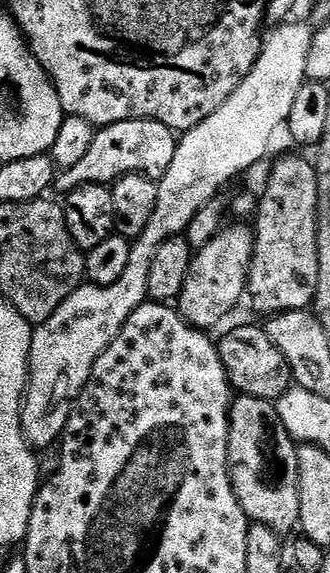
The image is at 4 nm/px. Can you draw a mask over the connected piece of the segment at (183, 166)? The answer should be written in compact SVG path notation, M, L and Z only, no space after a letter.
M285 22L273 27L272 33L263 37L260 46L258 62L246 74L246 78L198 126L194 126L189 132L179 137L174 150L174 162L170 162L170 170L160 177L156 189L158 190L158 206L154 206L154 214L150 218L150 226L142 230L142 234L135 237L130 250L130 266L126 266L126 274L114 282L114 286L98 286L97 284L83 283L73 290L70 298L46 318L46 322L35 325L32 341L30 342L30 354L28 355L28 387L24 403L20 409L20 425L23 428L24 437L36 450L48 450L63 437L64 427L72 413L72 406L82 394L90 374L94 370L94 362L98 362L101 354L108 349L110 342L118 338L122 326L130 318L130 314L138 306L142 306L148 300L148 279L150 278L150 262L154 262L154 254L158 254L158 246L166 242L172 236L187 233L190 222L202 206L217 199L221 195L220 188L224 188L235 176L248 172L268 152L276 131L283 129L290 118L290 106L294 106L294 97L298 90L306 83L306 58L310 55L310 42L312 41L313 25L292 24Z

